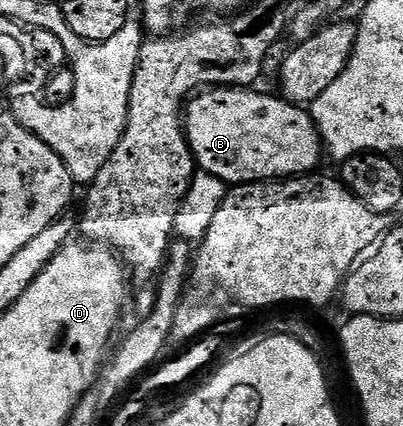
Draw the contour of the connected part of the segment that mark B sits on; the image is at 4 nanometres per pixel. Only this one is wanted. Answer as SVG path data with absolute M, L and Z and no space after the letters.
M214 87L194 94L183 111L185 140L193 150L200 170L219 177L226 185L280 181L290 177L305 177L321 163L323 144L312 114L304 106L294 105L276 94L264 95L258 89Z

